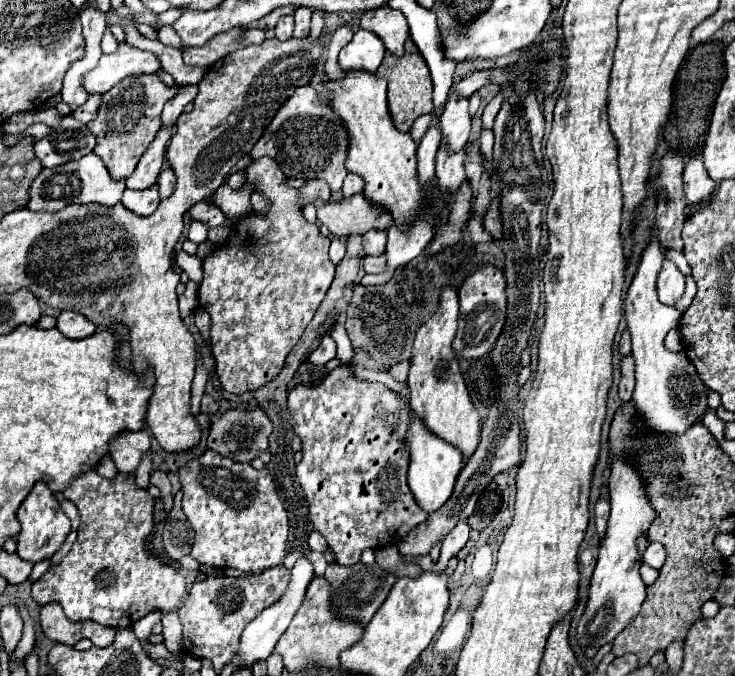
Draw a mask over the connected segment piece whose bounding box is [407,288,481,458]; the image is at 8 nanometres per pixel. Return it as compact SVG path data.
M445 288L441 294L439 310L435 312L433 318L429 318L429 322L425 322L417 330L407 388L409 388L409 406L423 418L425 426L445 442L457 446L463 452L463 456L469 458L479 444L481 418L471 402L459 362L451 346L457 332L457 318L459 318L457 292L453 288Z

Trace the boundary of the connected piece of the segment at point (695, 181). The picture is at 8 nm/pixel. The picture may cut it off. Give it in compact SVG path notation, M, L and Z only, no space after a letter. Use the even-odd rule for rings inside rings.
M697 156L687 158L683 172L683 190L689 206L699 206L707 202L715 194L717 184L707 176L703 160Z

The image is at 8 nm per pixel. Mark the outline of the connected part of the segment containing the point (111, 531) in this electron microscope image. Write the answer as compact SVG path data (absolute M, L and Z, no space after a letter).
M87 470L71 482L63 496L77 506L81 526L63 562L33 582L33 600L39 606L57 602L71 622L93 620L111 628L131 628L153 610L181 606L187 594L185 578L175 566L151 552L155 500L135 484L133 476L117 474L117 478L107 480L95 470Z

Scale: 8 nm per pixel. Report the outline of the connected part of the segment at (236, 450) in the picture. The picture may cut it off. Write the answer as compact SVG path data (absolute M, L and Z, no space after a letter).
M261 408L255 410L227 410L211 416L211 434L209 434L209 448L223 454L233 456L237 462L251 462L253 458L261 458L265 464L271 460L269 454L269 434L271 434L271 422L265 416Z

